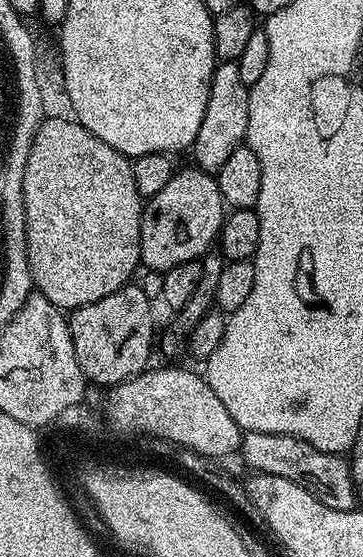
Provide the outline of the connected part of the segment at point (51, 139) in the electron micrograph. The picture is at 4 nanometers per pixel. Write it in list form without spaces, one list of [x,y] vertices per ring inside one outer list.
[[[49,115],[41,124],[34,142],[30,146],[30,158],[26,162],[22,194],[26,202],[26,246],[30,258],[30,274],[37,293],[45,296],[56,308],[61,310],[75,310],[82,306],[90,306],[90,302],[98,302],[98,298],[106,298],[106,294],[114,294],[124,287],[137,275],[140,263],[140,213],[142,211],[142,197],[138,194],[138,186],[134,184],[132,160],[123,156],[114,146],[106,146],[90,130],[86,130],[75,119],[63,120],[60,116]]]

